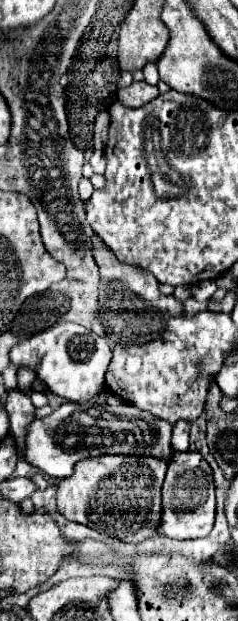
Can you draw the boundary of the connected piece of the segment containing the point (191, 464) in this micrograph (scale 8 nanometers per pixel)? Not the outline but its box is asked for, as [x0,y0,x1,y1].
[159,452,215,540]

